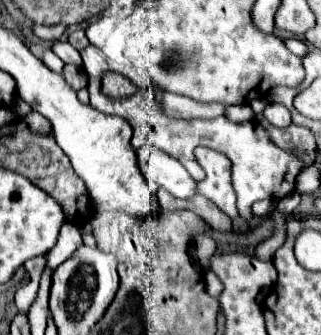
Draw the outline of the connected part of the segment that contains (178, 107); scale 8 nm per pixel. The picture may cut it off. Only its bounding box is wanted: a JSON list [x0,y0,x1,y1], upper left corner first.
[162,92,226,118]

